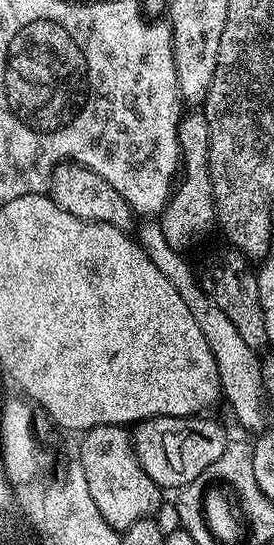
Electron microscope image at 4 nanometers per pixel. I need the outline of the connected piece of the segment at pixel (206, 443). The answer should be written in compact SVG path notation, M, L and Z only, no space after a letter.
M211 415L150 417L134 426L133 444L137 459L141 467L145 467L145 475L149 475L149 479L153 479L153 483L157 483L160 489L182 490L183 486L204 476L210 465L221 459L229 443L229 436L221 422L207 416Z

